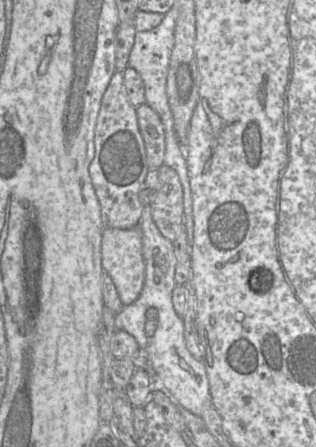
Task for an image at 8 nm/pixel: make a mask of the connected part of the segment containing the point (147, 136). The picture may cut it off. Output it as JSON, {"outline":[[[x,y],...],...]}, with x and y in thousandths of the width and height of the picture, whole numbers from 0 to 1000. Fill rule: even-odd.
{"outline":[[[462,230],[430,239],[430,253],[472,378],[503,378],[522,369],[522,293],[513,271]]]}

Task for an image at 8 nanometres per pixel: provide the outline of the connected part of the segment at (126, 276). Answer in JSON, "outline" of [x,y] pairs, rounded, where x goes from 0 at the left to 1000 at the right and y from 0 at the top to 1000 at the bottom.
{"outline":[[[437,508],[415,512],[335,510],[323,517],[320,591],[354,624],[392,685],[418,680],[443,660],[459,629],[449,526]]]}

